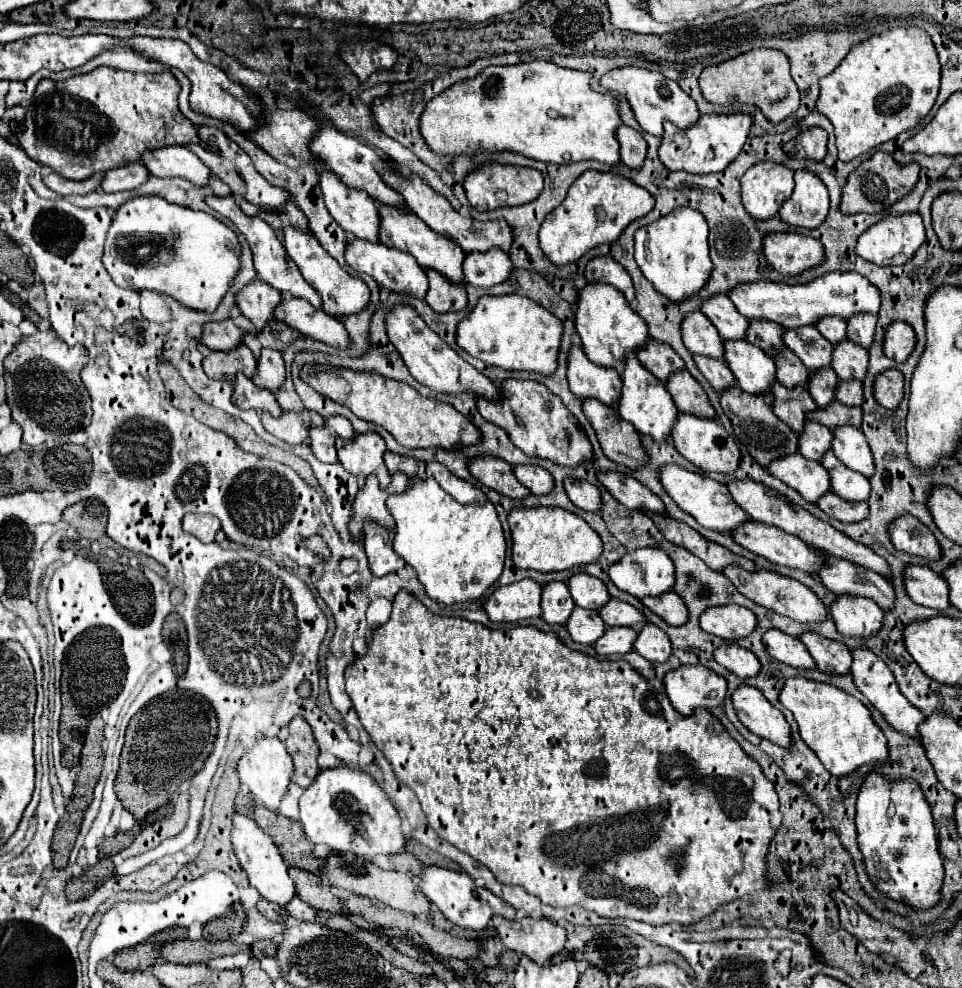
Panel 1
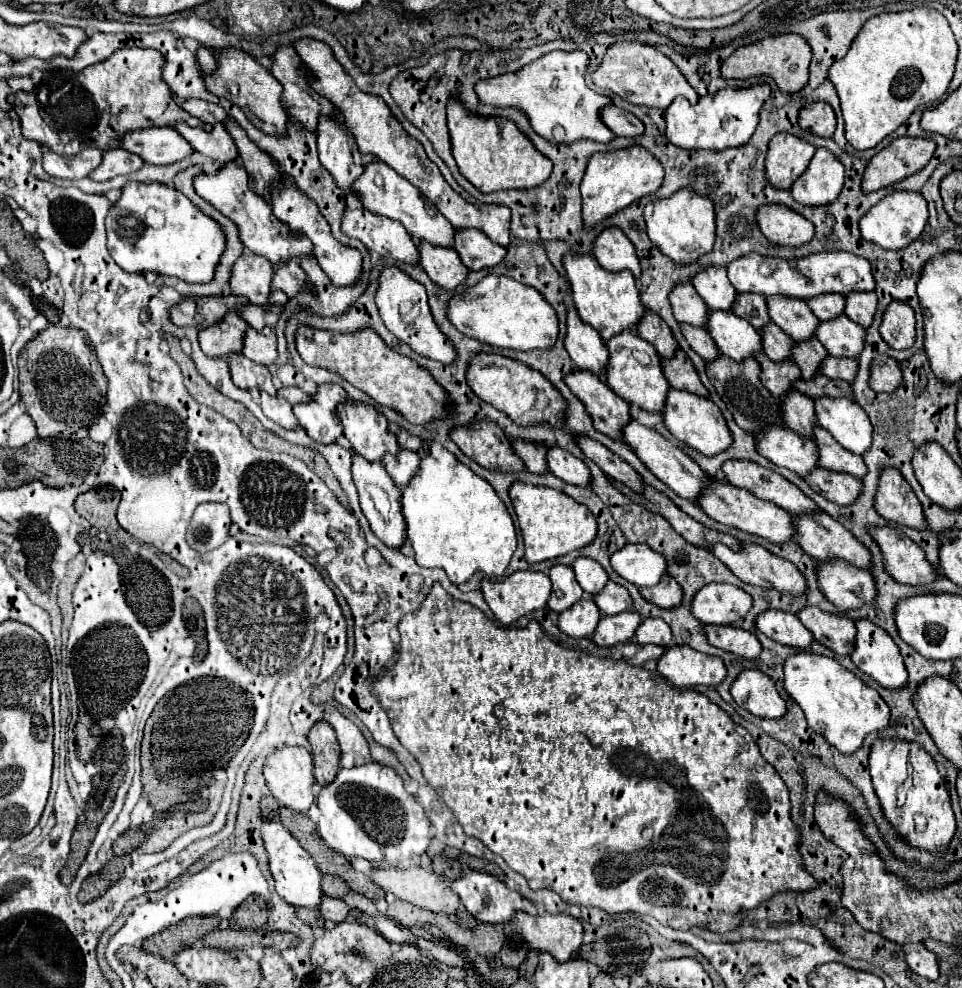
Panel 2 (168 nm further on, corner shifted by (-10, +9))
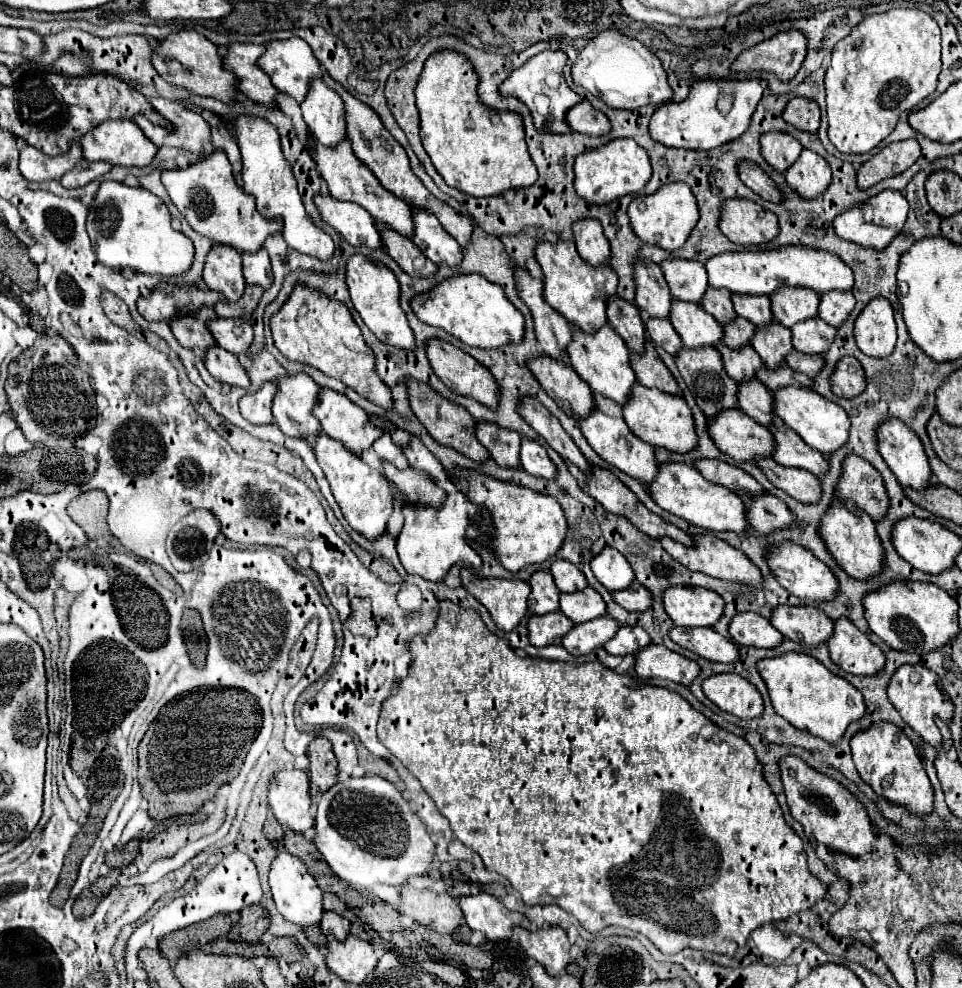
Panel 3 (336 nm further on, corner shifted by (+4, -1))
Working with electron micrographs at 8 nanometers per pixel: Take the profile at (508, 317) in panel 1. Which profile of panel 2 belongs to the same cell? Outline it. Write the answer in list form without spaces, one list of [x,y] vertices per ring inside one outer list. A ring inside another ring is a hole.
[[[488,274],[480,284],[452,298],[448,320],[466,336],[496,348],[550,350],[558,338],[558,316],[546,298],[532,286],[518,284],[508,276]]]

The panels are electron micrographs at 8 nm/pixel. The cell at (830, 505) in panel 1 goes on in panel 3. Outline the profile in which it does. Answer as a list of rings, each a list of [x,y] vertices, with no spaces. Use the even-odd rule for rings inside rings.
[[[756,458],[754,464],[764,472],[764,476],[788,496],[798,502],[814,502],[820,496],[818,476],[812,472],[802,472],[800,468],[782,468],[772,458]]]

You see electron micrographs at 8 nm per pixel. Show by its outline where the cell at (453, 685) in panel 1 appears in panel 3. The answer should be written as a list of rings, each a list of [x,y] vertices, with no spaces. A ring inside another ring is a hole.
[[[440,602],[436,628],[428,636],[414,636],[410,654],[412,666],[408,678],[400,680],[398,692],[382,706],[378,738],[420,780],[438,810],[450,820],[454,836],[482,856],[486,870],[508,878],[514,890],[522,894],[524,904],[556,904],[574,914],[592,934],[606,926],[622,926],[640,932],[664,954],[678,954],[684,948],[694,948],[734,958],[736,950],[748,942],[752,930],[806,910],[826,896],[828,884],[810,874],[802,838],[786,824],[770,786],[762,780],[762,766],[750,744],[716,726],[680,694],[668,688],[640,684],[632,676],[608,670],[598,662],[574,664],[534,660],[528,656],[520,658],[506,638],[486,628],[476,610],[460,608],[454,602]]]

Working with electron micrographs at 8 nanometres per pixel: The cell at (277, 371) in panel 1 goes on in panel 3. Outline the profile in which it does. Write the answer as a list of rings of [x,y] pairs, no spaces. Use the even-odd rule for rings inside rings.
[[[216,318],[208,322],[216,344],[232,354],[242,354],[252,344],[252,326],[242,318]]]

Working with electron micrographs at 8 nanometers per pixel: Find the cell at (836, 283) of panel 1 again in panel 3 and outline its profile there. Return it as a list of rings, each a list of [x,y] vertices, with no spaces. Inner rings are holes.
[[[780,246],[764,252],[722,252],[706,262],[708,284],[738,294],[770,294],[780,286],[804,286],[818,294],[828,290],[850,290],[852,270],[836,254],[810,246]]]

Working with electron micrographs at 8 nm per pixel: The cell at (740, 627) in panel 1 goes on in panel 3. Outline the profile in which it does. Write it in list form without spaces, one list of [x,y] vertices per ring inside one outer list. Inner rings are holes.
[[[670,586],[662,592],[666,614],[676,626],[712,626],[724,610],[724,600],[706,588]]]

